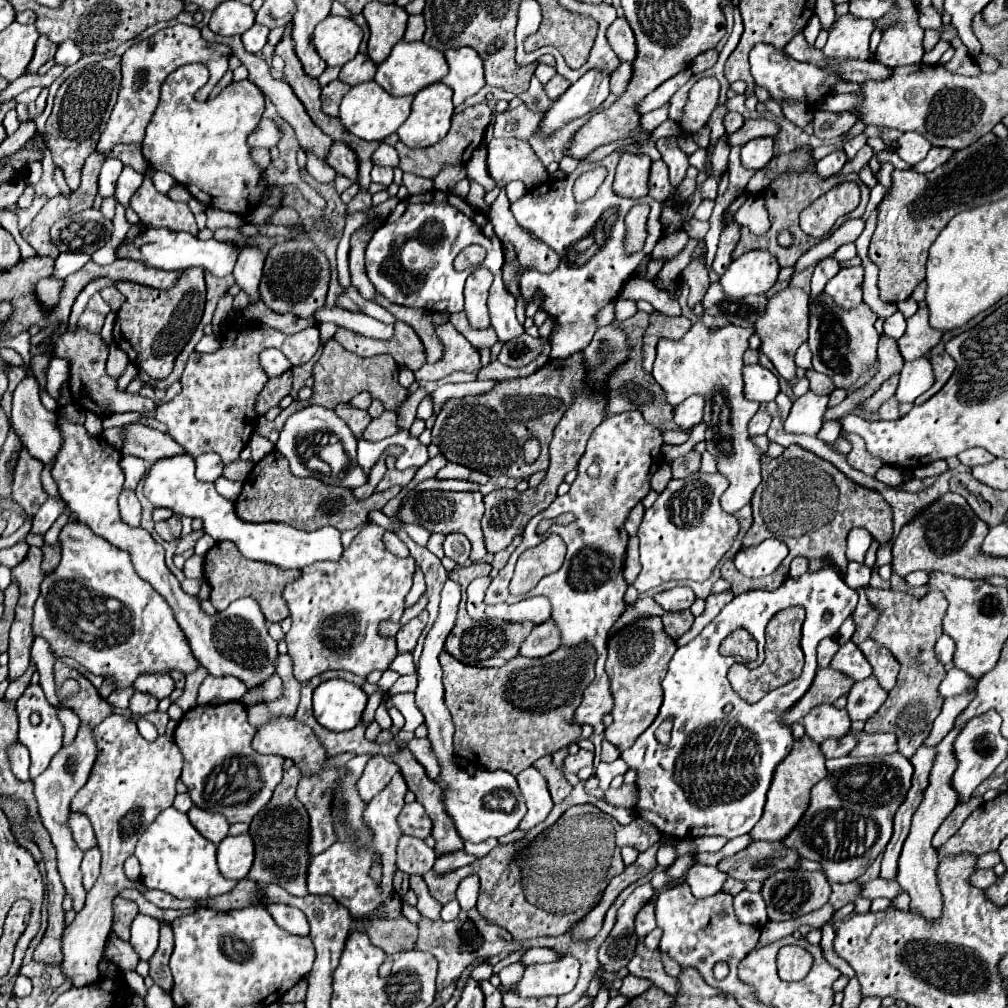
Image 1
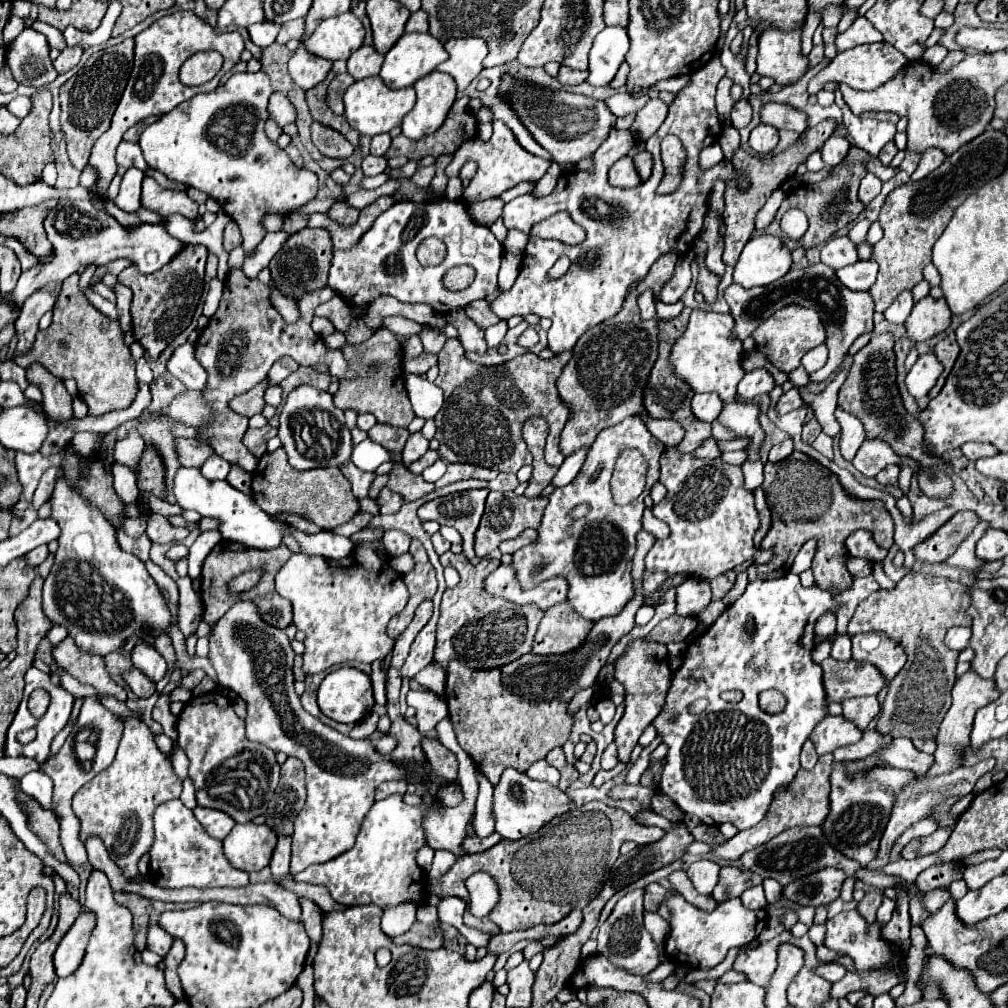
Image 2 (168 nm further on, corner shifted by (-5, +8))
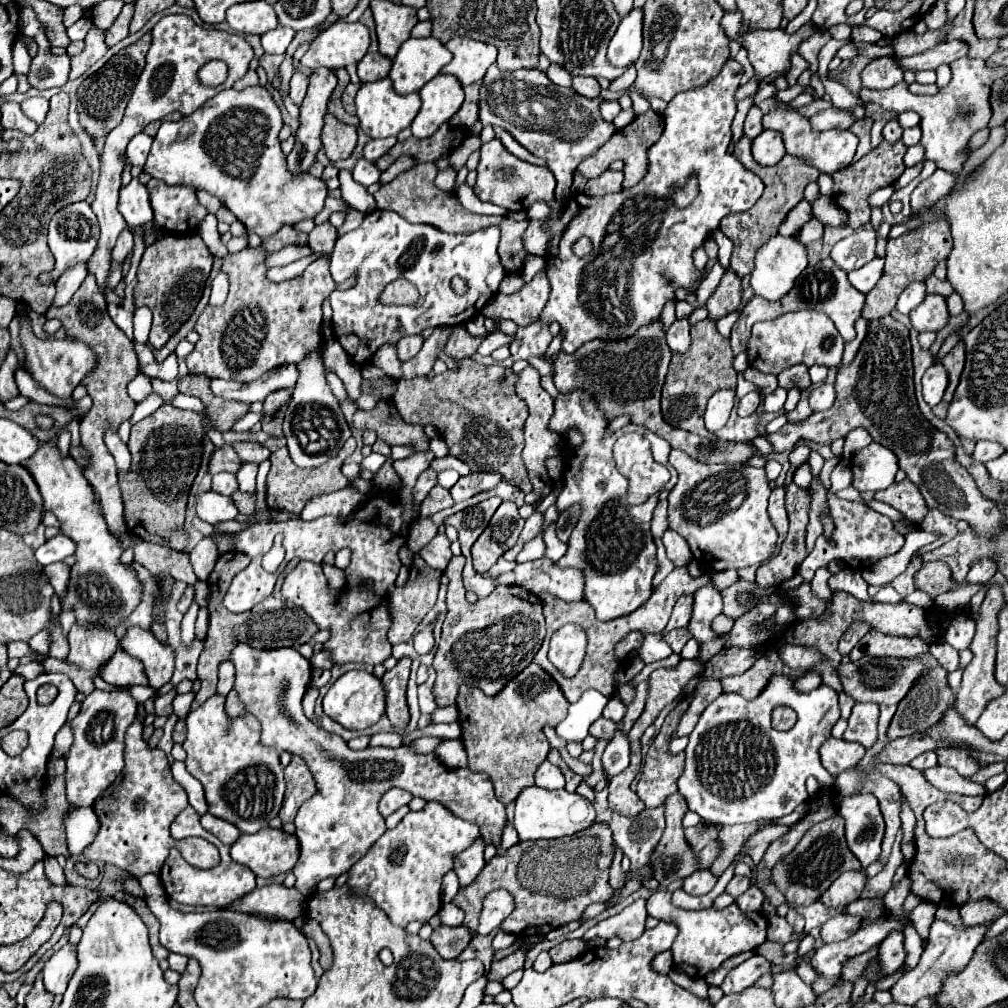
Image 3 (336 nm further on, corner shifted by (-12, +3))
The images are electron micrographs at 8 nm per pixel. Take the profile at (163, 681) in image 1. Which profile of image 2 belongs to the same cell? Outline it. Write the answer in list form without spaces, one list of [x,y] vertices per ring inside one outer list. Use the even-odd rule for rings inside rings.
[[[137,642],[131,652],[133,664],[145,672],[153,682],[159,682],[167,674],[167,662],[165,658],[147,642]]]

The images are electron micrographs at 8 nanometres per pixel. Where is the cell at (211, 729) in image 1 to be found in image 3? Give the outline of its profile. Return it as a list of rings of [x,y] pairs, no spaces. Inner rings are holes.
[[[212,695],[186,717],[186,727],[186,769],[204,785],[208,813],[230,821],[242,833],[256,833],[268,827],[268,821],[278,815],[282,805],[284,771],[278,751],[260,743],[260,723],[256,717],[230,717],[224,709],[224,697]]]

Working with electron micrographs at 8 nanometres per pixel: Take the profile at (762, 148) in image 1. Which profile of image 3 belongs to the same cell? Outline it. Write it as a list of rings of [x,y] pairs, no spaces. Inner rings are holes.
[[[762,131],[754,141],[752,141],[752,155],[760,165],[776,165],[784,155],[784,143],[780,133],[776,131]]]

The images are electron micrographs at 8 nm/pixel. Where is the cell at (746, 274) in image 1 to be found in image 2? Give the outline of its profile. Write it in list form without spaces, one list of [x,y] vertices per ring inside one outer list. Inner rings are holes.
[[[761,234],[745,244],[741,258],[735,264],[733,278],[743,288],[765,286],[785,276],[791,264],[791,252],[783,240],[777,236]]]

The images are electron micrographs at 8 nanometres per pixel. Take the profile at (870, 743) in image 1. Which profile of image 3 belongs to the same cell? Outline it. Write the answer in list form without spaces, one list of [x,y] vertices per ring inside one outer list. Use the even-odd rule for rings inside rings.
[[[936,765],[936,767],[926,769],[922,773],[924,773],[926,781],[930,781],[936,789],[946,791],[946,793],[958,793],[958,795],[984,795],[986,793],[984,785],[978,785],[974,781],[960,777],[958,771],[952,767]]]

